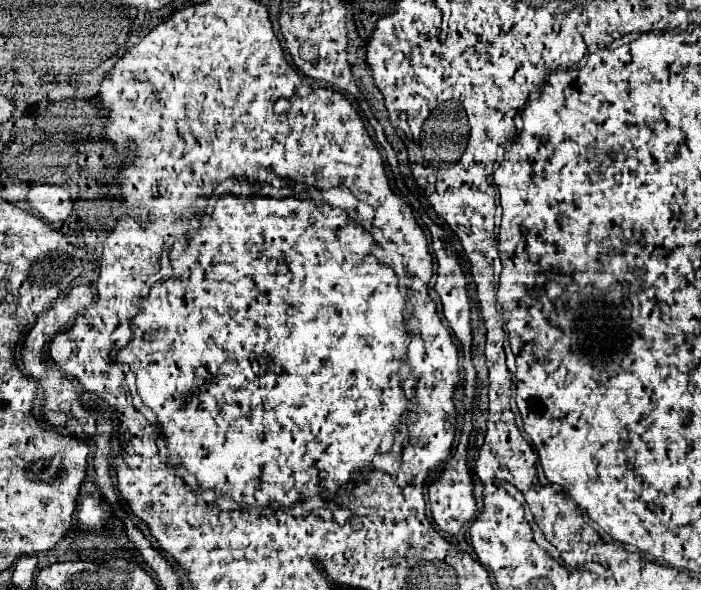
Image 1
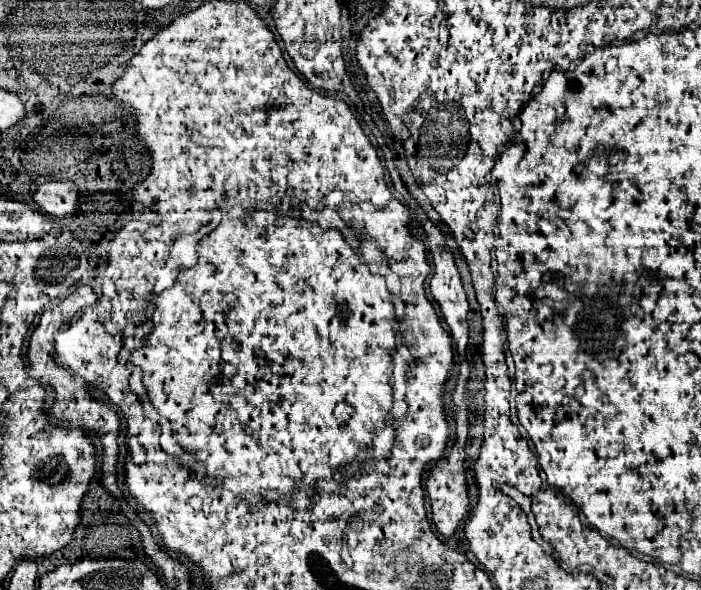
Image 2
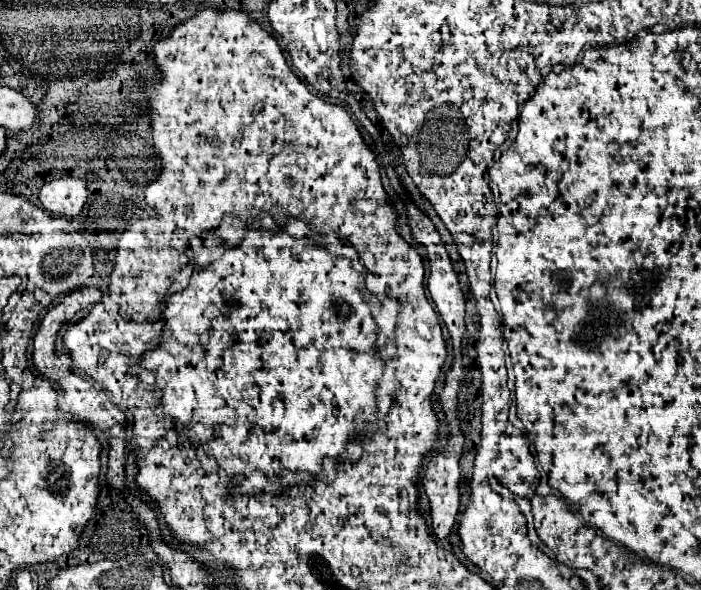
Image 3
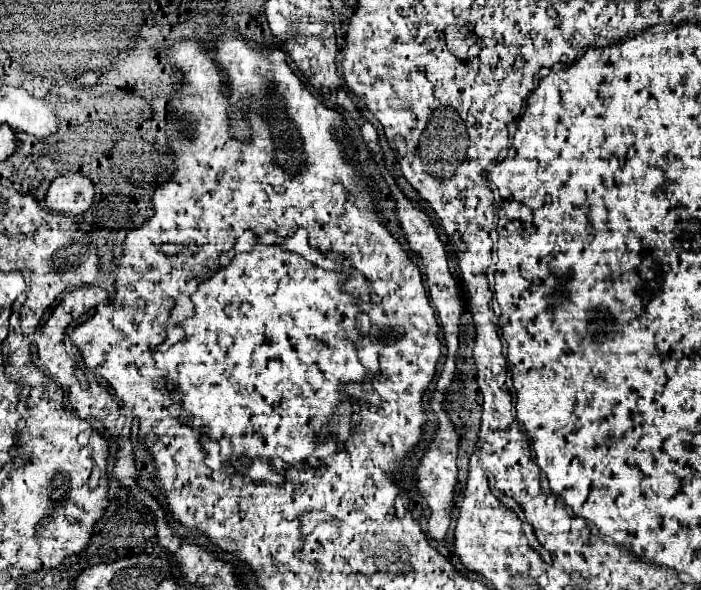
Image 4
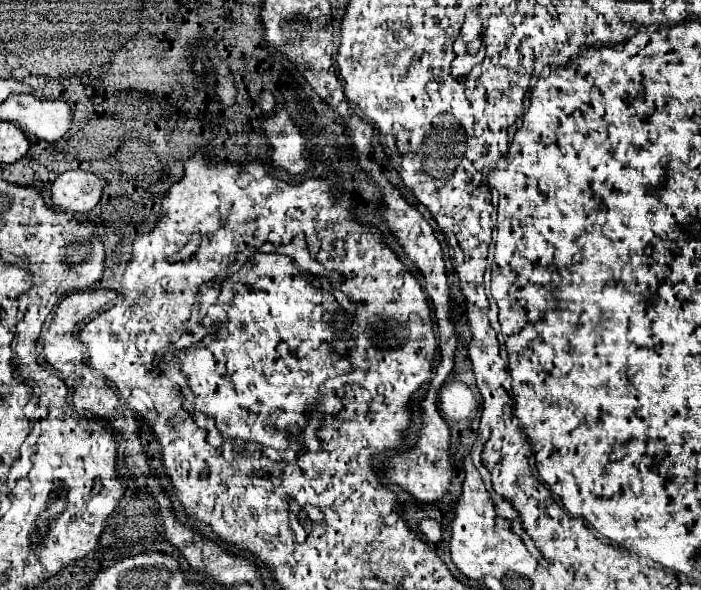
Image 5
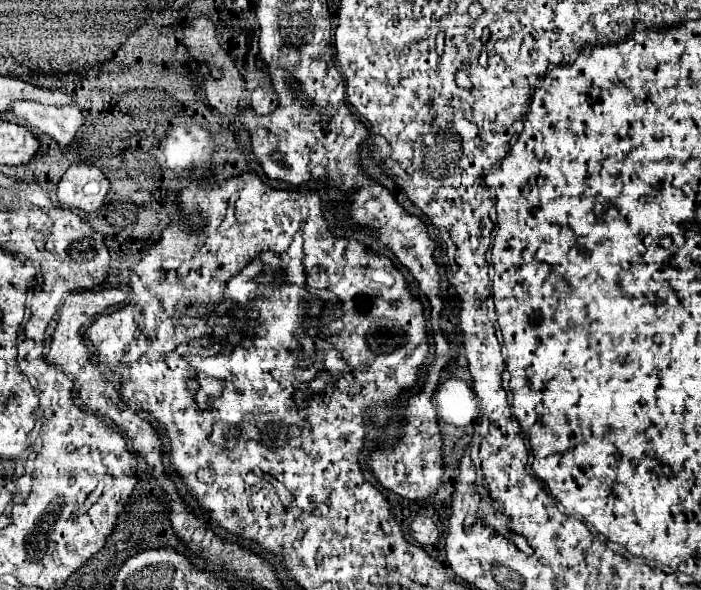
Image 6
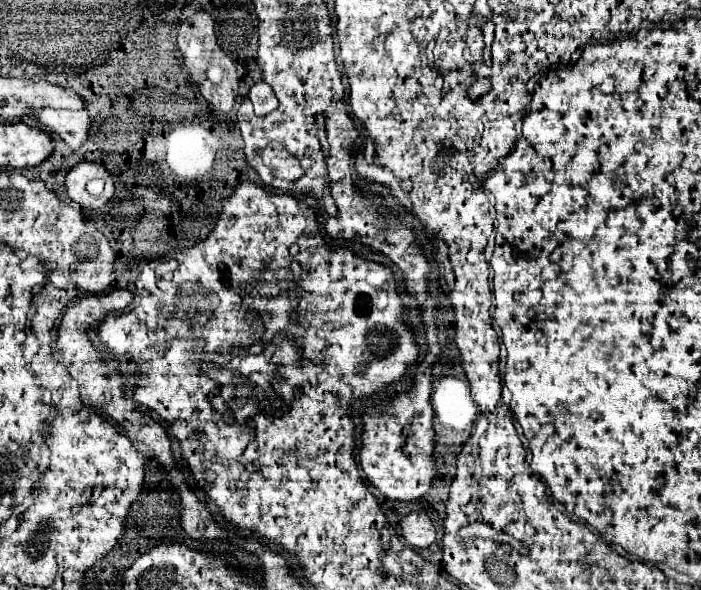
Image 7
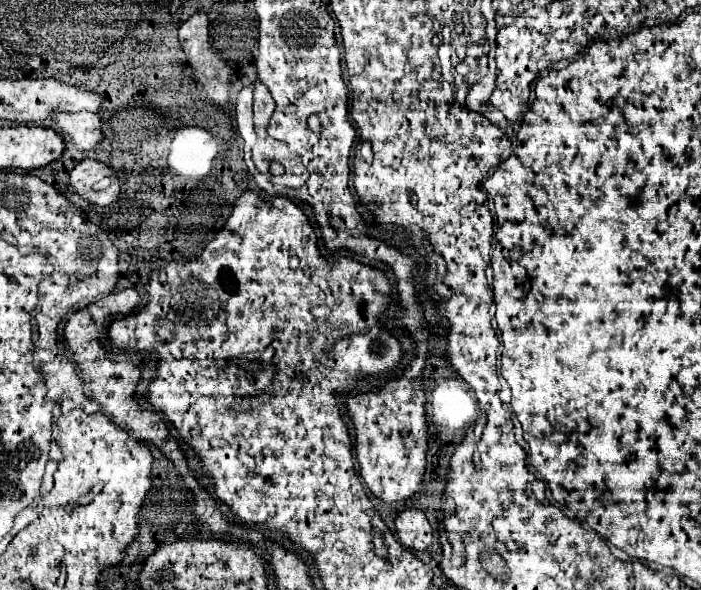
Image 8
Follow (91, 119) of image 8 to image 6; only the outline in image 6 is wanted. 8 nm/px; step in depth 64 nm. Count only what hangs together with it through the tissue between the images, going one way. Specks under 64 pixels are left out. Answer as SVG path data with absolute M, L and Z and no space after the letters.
M16 102L16 106L12 106L12 114L32 132L46 134L62 146L72 144L84 124L84 116L78 106L56 108L38 102Z

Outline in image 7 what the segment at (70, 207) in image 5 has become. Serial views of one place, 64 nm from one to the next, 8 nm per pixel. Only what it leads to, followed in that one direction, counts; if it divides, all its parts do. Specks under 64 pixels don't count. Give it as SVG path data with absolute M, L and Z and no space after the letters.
M80 162L68 172L66 188L70 200L78 206L100 208L114 196L114 178L96 162Z

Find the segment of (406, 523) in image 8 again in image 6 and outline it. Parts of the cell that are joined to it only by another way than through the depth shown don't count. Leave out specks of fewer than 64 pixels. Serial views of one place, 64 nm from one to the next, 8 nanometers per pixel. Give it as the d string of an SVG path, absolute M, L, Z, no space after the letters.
M417 515L412 521L410 534L414 538L414 542L420 546L435 544L440 536L440 532L432 519L423 515Z

